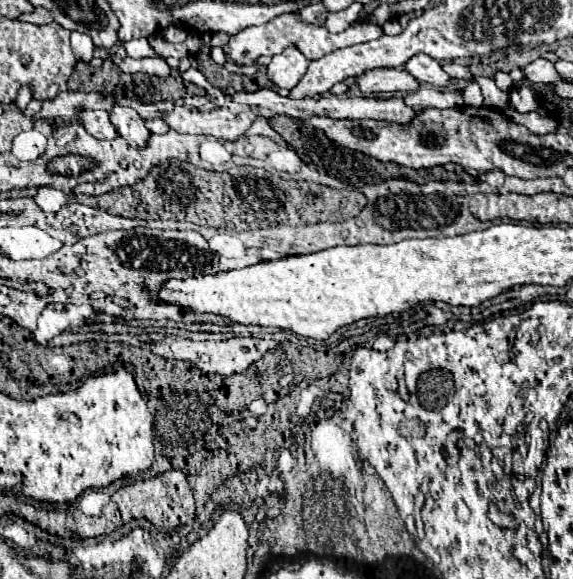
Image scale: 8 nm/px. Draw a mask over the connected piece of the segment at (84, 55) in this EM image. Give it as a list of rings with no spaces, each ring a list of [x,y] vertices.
[[[71,32],[71,48],[75,52],[75,58],[81,62],[91,62],[93,58],[93,42],[87,34]]]

